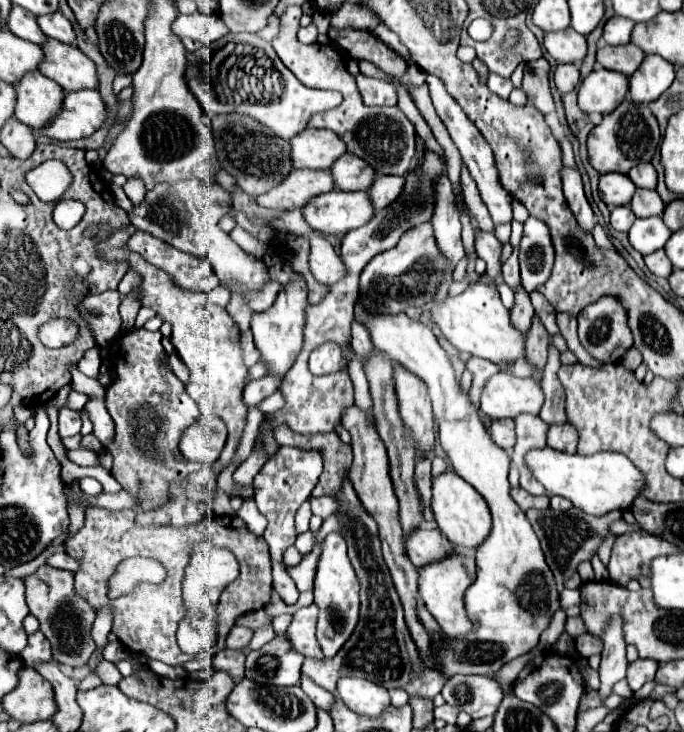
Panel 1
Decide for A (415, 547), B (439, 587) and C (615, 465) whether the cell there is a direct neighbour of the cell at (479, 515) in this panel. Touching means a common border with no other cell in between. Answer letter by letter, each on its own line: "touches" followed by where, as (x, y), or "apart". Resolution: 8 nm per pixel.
A: touches (446, 538)
B: touches (466, 550)
C: apart

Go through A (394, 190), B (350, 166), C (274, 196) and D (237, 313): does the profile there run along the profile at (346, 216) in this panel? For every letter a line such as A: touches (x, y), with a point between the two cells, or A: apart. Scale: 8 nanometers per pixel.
A: touches (371, 200)
B: touches (349, 191)
C: touches (316, 196)
D: apart

